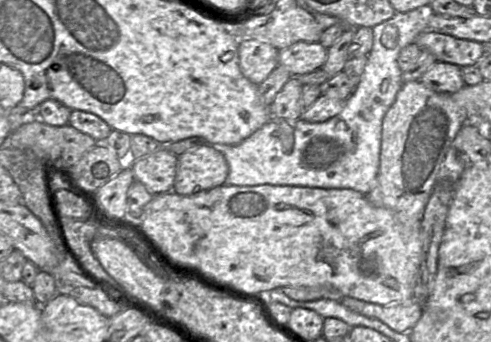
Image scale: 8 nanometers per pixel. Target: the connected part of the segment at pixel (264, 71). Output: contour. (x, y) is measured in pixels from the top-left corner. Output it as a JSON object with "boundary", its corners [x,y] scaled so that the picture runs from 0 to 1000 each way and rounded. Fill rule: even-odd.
{"boundary":[[[489,114],[485,164],[493,216],[515,246],[532,246],[568,190],[566,143],[525,114]]]}

